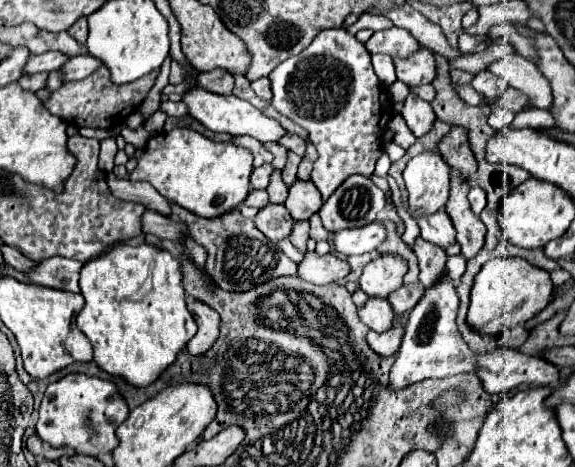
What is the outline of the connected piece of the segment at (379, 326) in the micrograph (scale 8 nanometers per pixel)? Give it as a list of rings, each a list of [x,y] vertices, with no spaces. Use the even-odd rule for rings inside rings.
[[[370,298],[364,308],[358,310],[362,322],[374,332],[388,332],[394,326],[396,314],[384,298]]]

